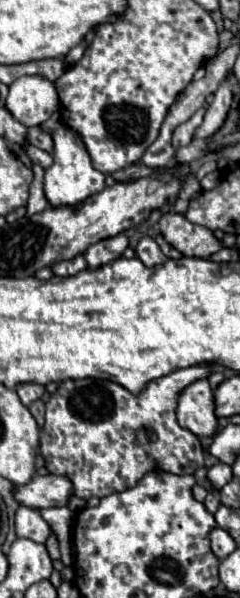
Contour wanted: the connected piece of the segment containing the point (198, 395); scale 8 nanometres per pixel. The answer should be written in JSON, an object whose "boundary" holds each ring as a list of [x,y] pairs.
{"boundary":[[[196,379],[178,395],[178,423],[198,437],[212,437],[218,425],[214,417],[214,397],[208,379]]]}

